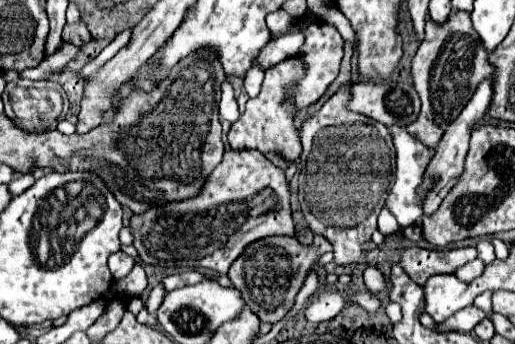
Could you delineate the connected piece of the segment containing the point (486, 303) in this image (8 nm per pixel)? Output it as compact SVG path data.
M482 292L476 300L474 300L474 306L478 306L480 310L486 312L486 316L490 318L494 312L492 312L492 292Z

